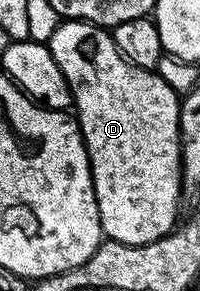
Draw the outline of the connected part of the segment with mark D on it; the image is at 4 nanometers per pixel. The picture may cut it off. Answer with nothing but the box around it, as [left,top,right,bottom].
[48,21,184,246]

